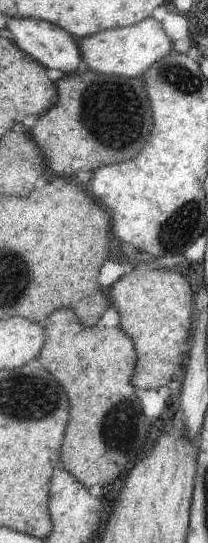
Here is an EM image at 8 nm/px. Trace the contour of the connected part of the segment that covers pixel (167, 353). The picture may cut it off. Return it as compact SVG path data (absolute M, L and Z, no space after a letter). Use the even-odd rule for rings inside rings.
M136 267L110 286L110 299L120 317L120 326L134 337L137 361L131 376L135 389L158 389L166 385L178 367L174 357L180 353L190 329L192 293L182 275L173 269L154 268L142 271Z

